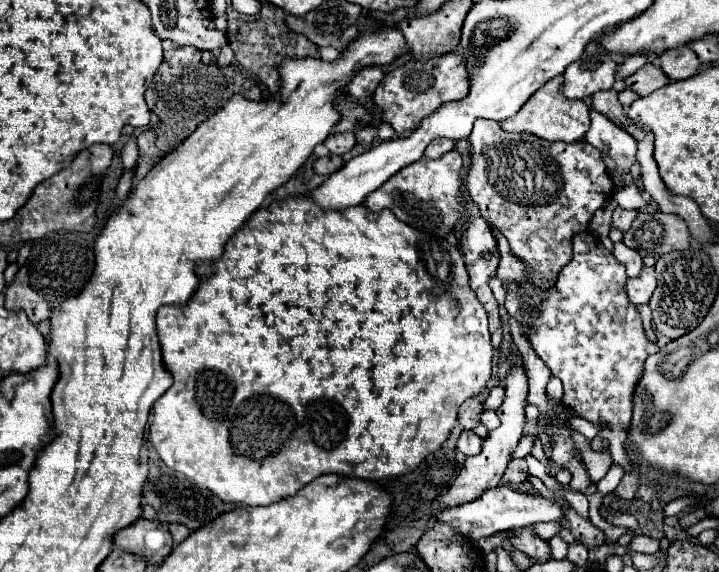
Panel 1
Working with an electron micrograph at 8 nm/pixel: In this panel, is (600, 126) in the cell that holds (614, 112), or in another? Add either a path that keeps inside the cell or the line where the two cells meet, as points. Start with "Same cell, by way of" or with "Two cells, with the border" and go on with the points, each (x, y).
Two cells, with the border (591, 110), (596, 110), (603, 114), (603, 116), (606, 116), (611, 122), (614, 122), (625, 132), (633, 136), (635, 140), (638, 140), (638, 142)

